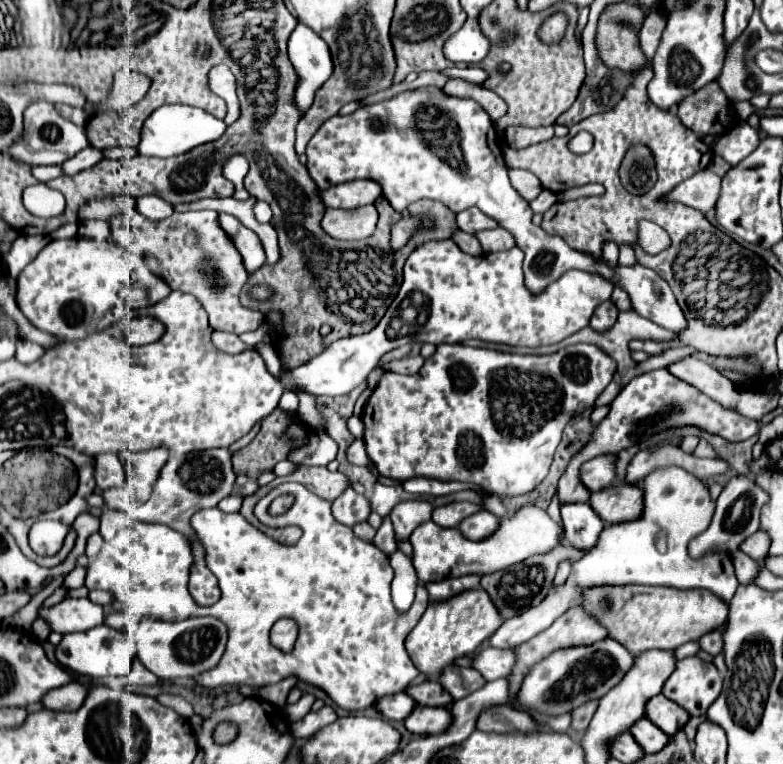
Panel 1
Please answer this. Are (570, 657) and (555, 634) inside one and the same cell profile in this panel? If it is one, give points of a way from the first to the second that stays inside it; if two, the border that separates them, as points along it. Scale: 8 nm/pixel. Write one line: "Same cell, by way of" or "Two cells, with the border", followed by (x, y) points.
Two cells, with the border (522, 683), (525, 676), (528, 676), (531, 668), (541, 662), (541, 660), (548, 658), (553, 652), (565, 648), (592, 646), (608, 637)

